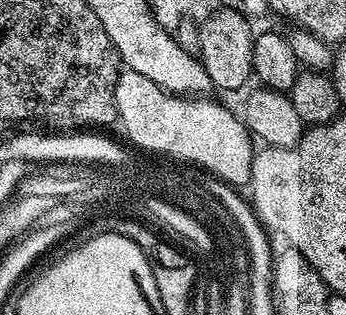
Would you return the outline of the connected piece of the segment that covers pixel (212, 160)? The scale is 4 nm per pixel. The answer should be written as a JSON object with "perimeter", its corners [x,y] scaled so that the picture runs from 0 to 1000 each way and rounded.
{"perimeter":[[[373,222],[341,232],[335,349],[364,432],[434,483],[506,495],[549,527],[569,527],[668,590],[720,587],[740,479],[720,406],[618,311],[494,305],[451,260]]]}

